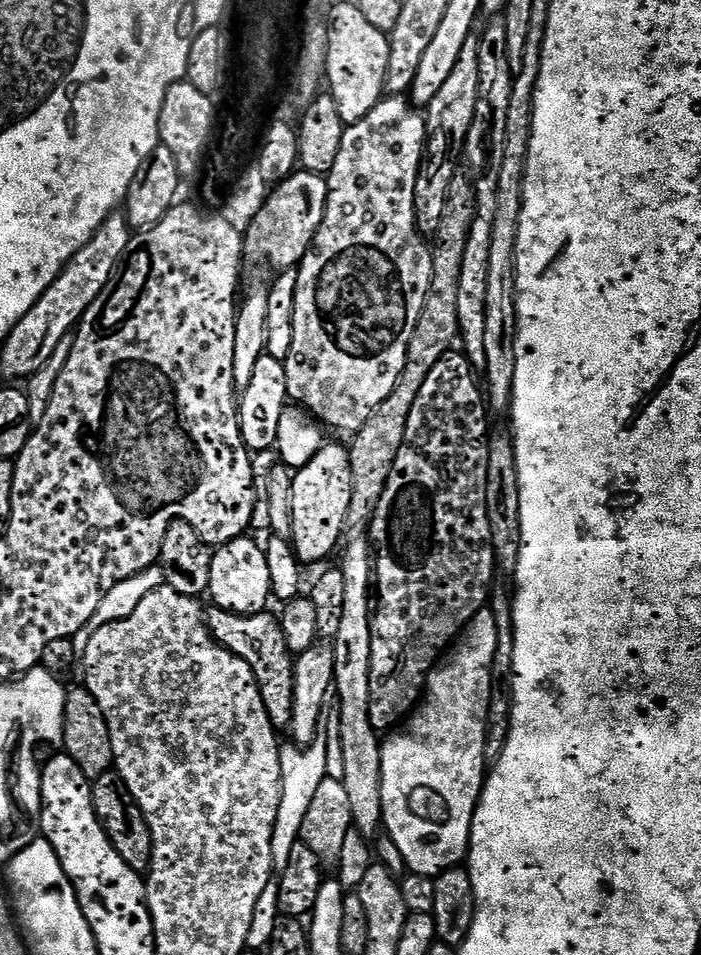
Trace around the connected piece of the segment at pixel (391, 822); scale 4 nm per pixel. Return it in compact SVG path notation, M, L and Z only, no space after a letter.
M486 606L481 612L474 614L471 624L460 633L446 659L429 674L428 686L416 711L408 717L399 731L389 735L380 745L384 811L382 828L394 845L398 846L409 873L417 872L420 876L435 878L465 863L468 848L472 845L474 814L480 804L486 779L492 663L497 650L498 626L491 607Z

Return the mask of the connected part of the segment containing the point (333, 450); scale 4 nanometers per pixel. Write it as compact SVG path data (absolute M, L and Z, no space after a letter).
M325 443L323 448L306 462L292 478L292 539L290 541L301 565L316 564L324 560L336 548L340 535L345 535L352 493L352 471L348 448L345 445Z

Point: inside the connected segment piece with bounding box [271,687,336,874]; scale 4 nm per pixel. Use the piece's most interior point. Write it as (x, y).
(303, 768)

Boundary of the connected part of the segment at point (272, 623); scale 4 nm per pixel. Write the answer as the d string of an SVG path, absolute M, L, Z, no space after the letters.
M212 606L207 609L206 619L210 634L226 650L242 658L254 670L254 678L260 687L266 714L277 730L288 730L292 722L295 700L295 667L293 652L288 649L283 636L281 621L265 610L253 616L234 614L230 610Z

